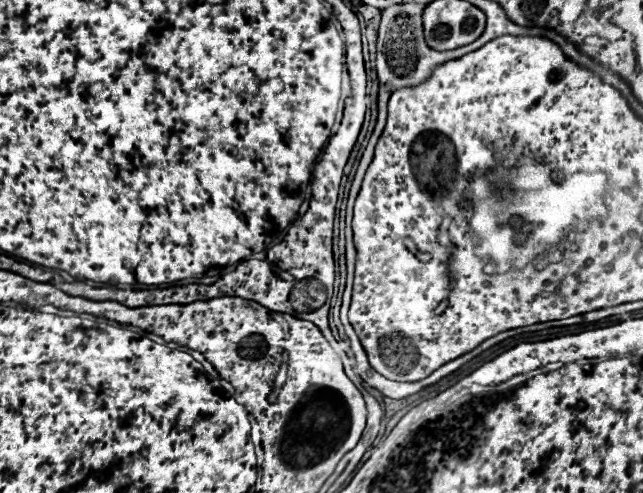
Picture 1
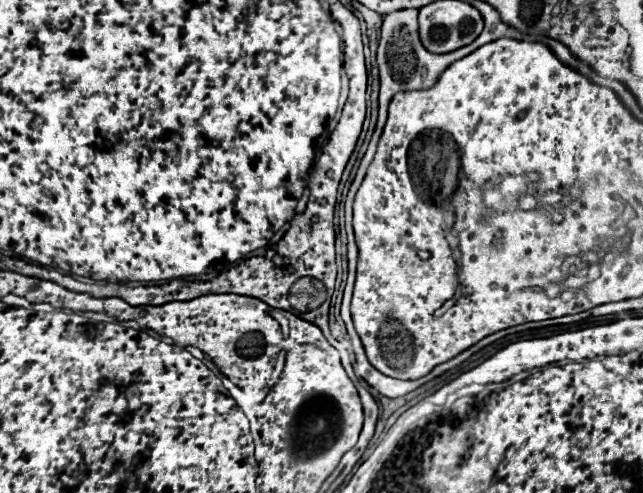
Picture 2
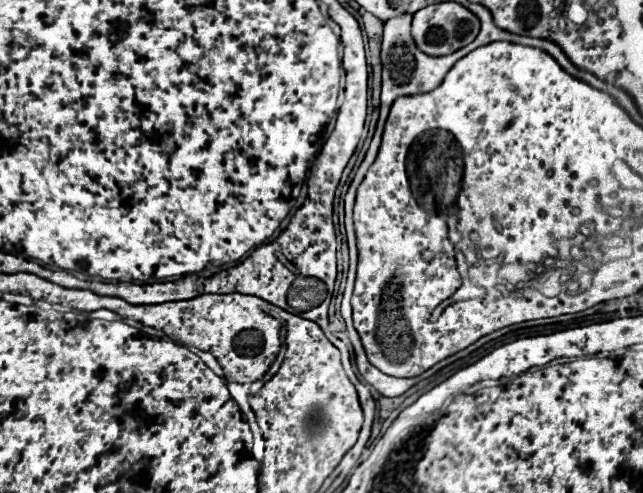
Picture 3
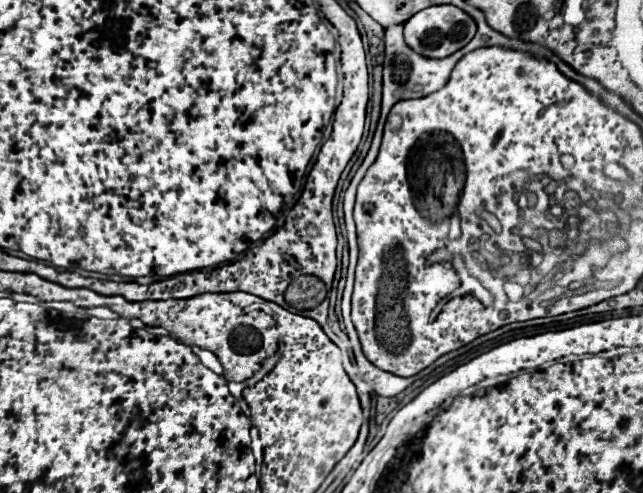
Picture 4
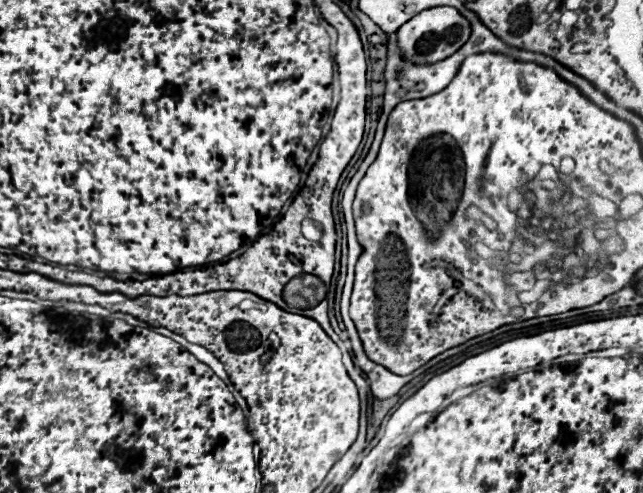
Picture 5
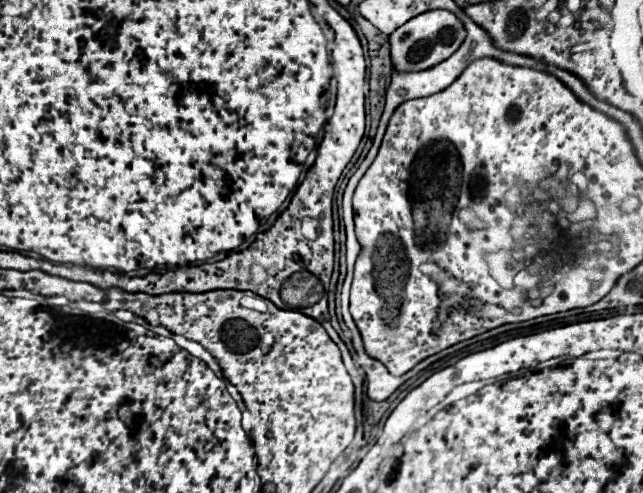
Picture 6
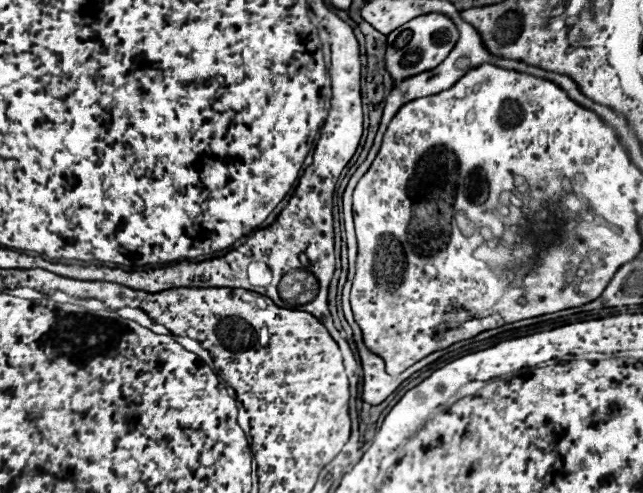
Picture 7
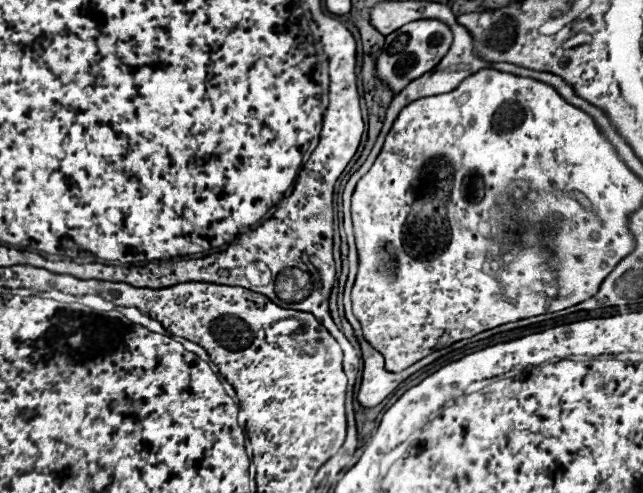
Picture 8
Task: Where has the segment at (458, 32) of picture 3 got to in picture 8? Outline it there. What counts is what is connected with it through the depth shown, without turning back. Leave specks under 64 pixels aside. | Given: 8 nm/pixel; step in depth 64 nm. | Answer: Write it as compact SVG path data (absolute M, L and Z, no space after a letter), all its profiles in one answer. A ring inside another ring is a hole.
M424 18L424 20L414 20L414 22L404 24L402 28L398 28L396 32L386 36L384 50L376 62L380 80L384 80L392 88L394 94L400 92L400 88L404 88L404 84L412 82L416 76L422 76L424 72L428 72L436 64L440 64L440 60L446 56L450 44L452 44L452 38L454 38L452 30L442 20Z

